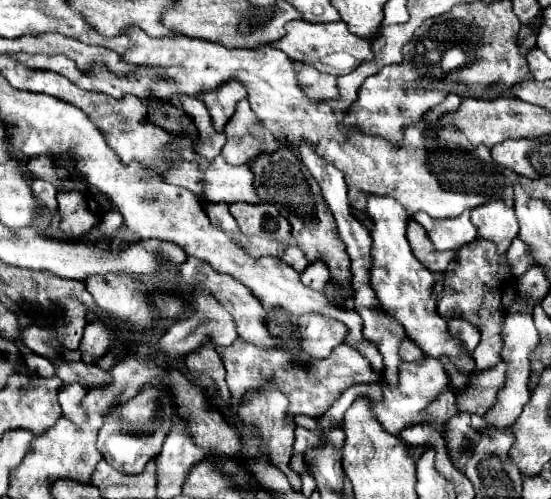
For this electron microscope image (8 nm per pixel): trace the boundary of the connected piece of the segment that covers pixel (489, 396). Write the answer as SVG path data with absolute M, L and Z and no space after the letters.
M500 362L494 368L488 368L484 372L474 372L470 376L470 386L456 396L456 406L462 412L472 414L486 414L492 404L496 402L498 390L504 388L506 380L506 364Z

